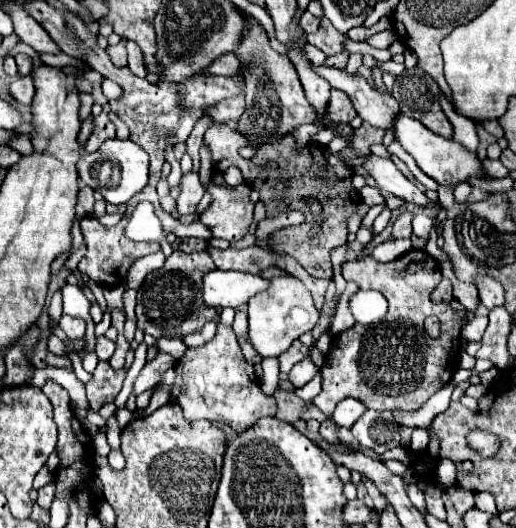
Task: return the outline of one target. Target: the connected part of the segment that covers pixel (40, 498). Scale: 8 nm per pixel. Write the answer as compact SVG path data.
M51 479L45 487L41 487L39 491L37 491L39 495L37 495L37 503L43 507L43 509L49 509L51 507L51 501L53 501L53 497L55 497L55 479Z

